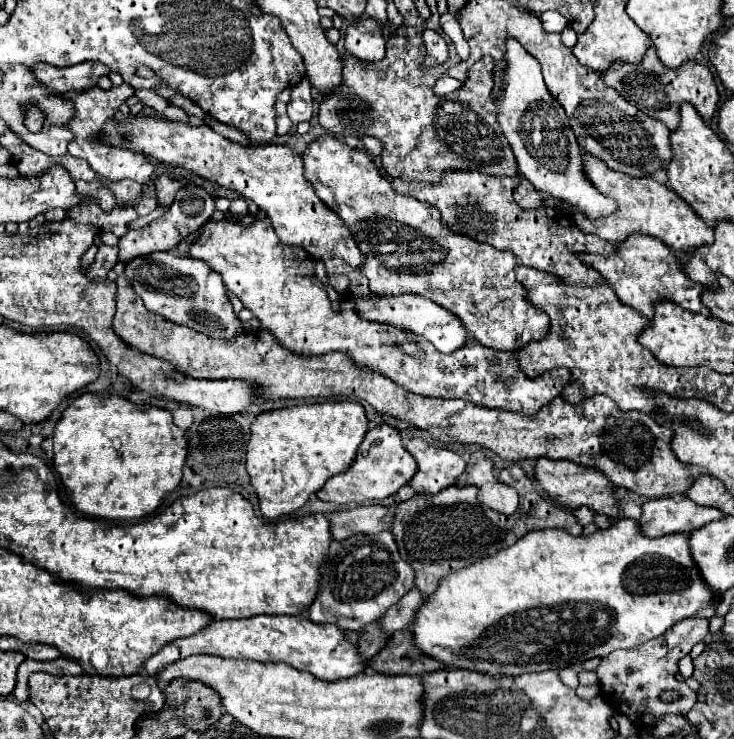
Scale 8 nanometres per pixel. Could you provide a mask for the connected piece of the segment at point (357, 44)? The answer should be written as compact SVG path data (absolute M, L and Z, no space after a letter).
M371 18L349 24L345 34L345 50L363 62L377 62L385 56L385 38L381 26Z

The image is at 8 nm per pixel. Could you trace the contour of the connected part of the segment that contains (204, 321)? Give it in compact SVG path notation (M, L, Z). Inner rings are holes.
M153 252L151 256L139 256L125 264L125 276L133 282L133 288L143 298L147 310L175 324L189 326L195 332L221 340L231 340L241 332L241 322L231 308L221 276L203 260L189 256L179 258L171 252Z

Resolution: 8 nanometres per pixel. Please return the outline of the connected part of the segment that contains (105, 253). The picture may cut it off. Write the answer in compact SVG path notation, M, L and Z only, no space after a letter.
M99 246L99 252L95 256L95 260L89 264L89 268L85 270L87 280L107 280L107 274L113 270L113 266L117 264L117 248L115 246Z

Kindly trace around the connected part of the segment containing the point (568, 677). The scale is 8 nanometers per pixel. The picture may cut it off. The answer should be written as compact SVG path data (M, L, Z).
M571 667L559 670L559 677L570 688L576 689L579 686L578 674Z

